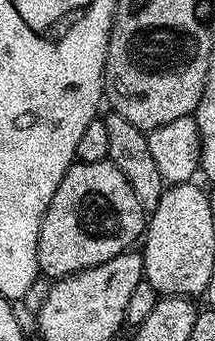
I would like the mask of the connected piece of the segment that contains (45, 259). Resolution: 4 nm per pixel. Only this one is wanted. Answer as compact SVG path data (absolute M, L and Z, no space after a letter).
M107 159L96 163L76 161L61 177L61 185L57 185L57 193L45 209L37 245L39 270L54 281L85 267L96 267L134 248L144 231L145 212L137 193L125 181L125 173Z

